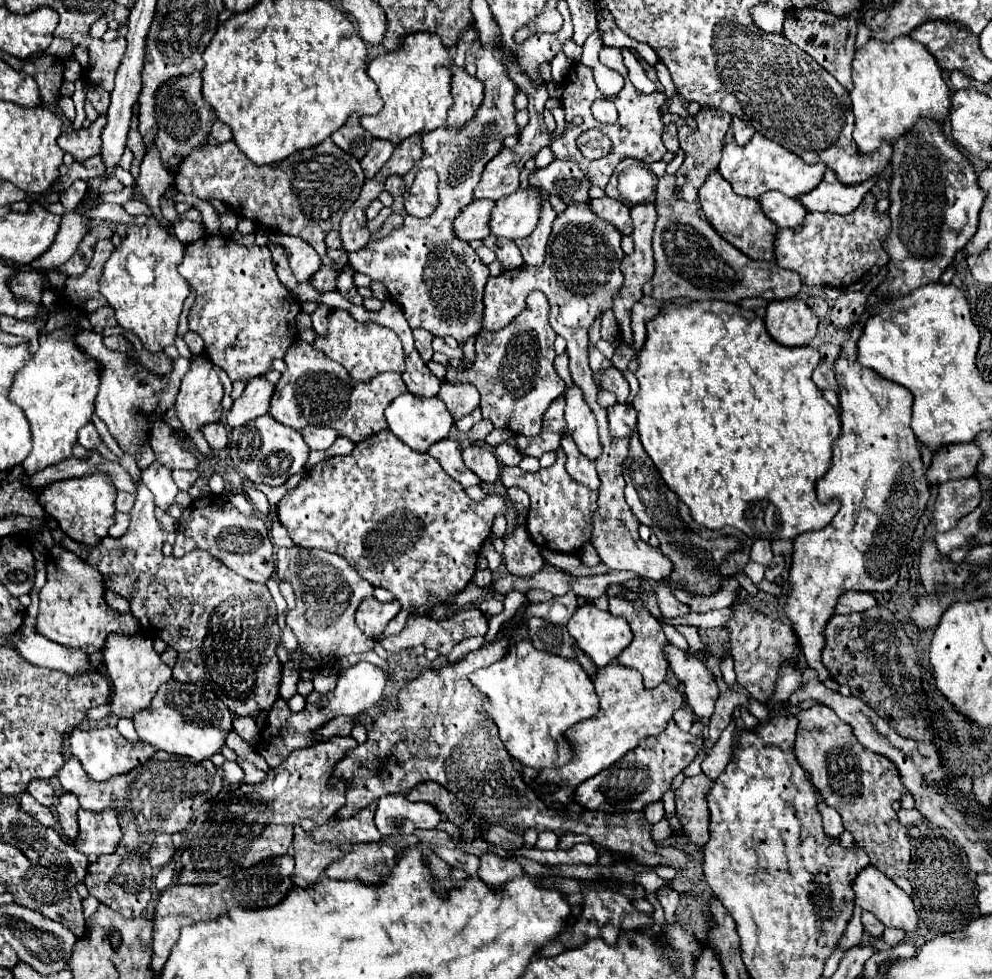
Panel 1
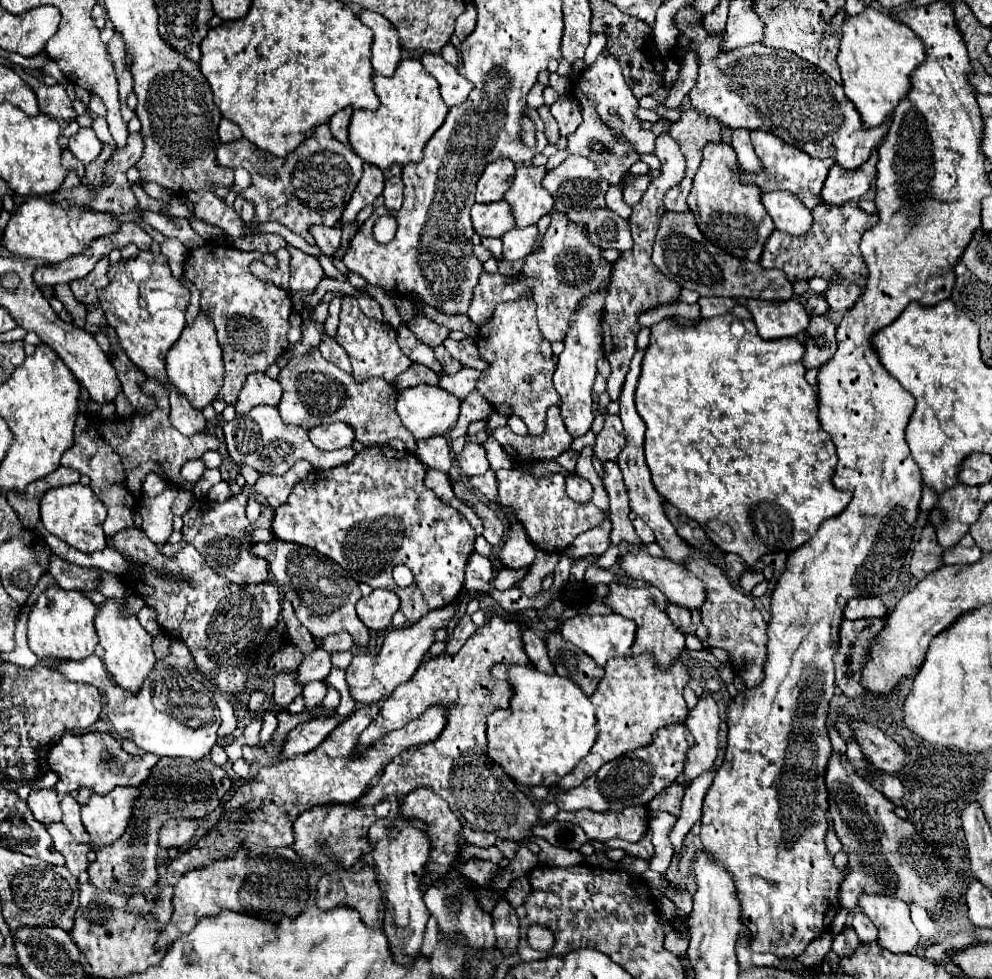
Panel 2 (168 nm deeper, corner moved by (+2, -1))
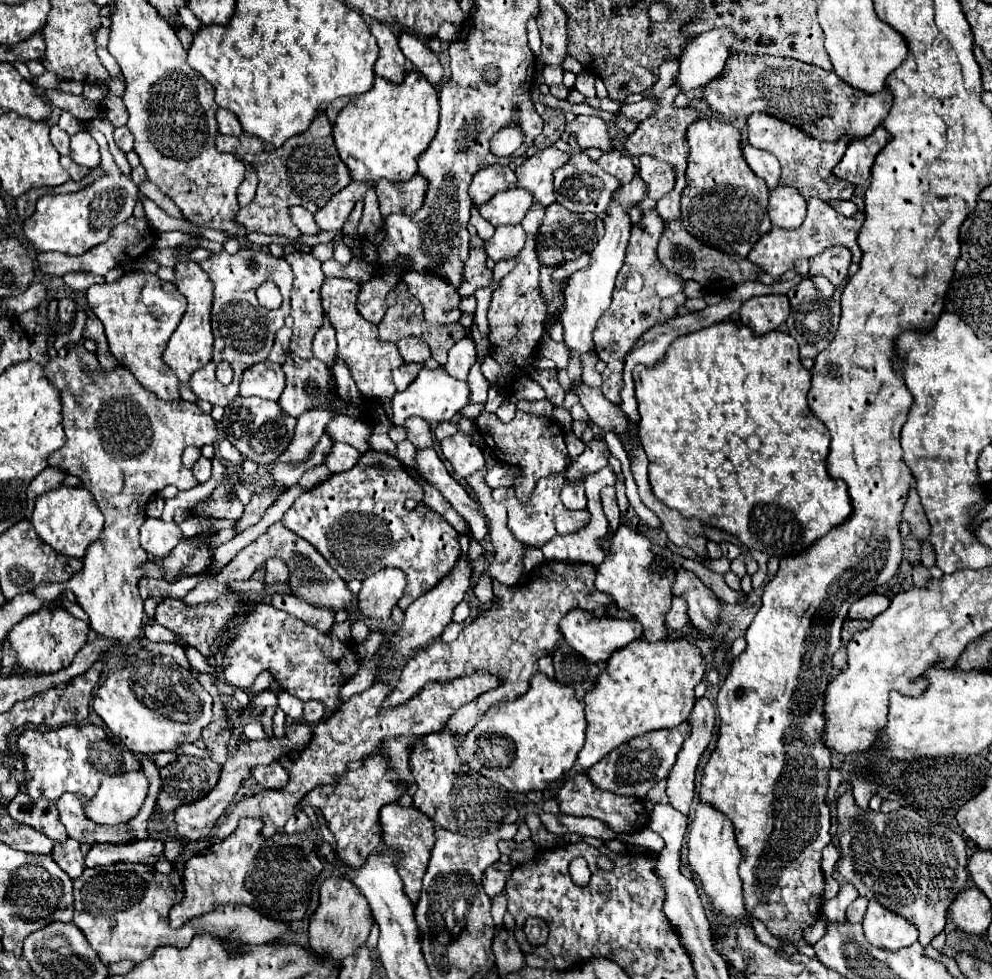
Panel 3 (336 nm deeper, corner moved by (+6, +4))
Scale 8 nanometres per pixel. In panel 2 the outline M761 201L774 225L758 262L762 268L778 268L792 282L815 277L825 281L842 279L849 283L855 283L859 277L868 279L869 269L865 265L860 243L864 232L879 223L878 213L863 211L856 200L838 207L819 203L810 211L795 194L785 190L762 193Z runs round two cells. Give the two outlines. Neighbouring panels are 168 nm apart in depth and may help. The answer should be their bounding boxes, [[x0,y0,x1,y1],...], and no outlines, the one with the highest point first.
[[762,190,812,236],[758,200,879,283]]

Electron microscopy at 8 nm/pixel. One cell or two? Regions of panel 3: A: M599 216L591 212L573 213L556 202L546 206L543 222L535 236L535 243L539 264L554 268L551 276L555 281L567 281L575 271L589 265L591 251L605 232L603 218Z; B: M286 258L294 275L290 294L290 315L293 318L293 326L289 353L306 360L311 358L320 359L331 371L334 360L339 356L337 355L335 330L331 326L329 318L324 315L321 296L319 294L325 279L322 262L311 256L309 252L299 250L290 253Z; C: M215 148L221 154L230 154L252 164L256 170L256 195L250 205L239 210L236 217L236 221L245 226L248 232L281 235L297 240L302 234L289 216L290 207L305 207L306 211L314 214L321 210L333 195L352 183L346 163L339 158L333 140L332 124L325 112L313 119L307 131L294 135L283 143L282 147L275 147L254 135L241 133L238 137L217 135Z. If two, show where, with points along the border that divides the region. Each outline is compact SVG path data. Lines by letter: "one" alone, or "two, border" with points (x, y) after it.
A: two, border (590, 252), (583, 252), (576, 259), (559, 264), (554, 268)
B: two, border (325, 316), (311, 341), (313, 357)
C: one

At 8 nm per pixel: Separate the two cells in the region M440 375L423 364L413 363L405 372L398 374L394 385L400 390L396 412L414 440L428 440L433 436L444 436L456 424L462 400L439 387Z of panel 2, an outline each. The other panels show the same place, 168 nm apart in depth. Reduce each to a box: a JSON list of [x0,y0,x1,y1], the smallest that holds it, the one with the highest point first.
[[394,363,440,391],[396,386,462,440]]

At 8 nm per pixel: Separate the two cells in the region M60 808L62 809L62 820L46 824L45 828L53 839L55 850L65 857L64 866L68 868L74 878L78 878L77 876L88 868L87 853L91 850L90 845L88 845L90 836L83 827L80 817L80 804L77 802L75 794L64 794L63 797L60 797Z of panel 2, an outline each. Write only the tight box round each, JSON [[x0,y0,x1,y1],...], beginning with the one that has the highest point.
[[60,794,90,844],[45,822,91,878]]

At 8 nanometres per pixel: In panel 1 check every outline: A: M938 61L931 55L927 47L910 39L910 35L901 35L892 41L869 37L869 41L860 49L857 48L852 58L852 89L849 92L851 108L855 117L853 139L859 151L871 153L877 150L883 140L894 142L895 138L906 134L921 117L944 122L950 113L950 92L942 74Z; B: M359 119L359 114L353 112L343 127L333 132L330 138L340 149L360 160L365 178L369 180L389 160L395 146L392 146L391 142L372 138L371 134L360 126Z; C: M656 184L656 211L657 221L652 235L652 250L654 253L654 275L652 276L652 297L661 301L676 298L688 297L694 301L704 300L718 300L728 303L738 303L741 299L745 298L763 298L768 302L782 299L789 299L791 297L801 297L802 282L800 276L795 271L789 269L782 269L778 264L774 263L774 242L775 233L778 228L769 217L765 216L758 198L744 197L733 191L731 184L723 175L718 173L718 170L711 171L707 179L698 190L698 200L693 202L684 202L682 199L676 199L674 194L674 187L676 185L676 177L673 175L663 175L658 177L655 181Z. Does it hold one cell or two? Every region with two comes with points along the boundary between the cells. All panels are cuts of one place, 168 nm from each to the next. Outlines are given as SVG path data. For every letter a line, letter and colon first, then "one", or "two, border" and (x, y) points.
A: one
B: two, border (373, 138), (368, 149), (359, 159)
C: two, border (698, 200), (703, 216), (731, 245), (753, 259), (771, 260), (773, 262)

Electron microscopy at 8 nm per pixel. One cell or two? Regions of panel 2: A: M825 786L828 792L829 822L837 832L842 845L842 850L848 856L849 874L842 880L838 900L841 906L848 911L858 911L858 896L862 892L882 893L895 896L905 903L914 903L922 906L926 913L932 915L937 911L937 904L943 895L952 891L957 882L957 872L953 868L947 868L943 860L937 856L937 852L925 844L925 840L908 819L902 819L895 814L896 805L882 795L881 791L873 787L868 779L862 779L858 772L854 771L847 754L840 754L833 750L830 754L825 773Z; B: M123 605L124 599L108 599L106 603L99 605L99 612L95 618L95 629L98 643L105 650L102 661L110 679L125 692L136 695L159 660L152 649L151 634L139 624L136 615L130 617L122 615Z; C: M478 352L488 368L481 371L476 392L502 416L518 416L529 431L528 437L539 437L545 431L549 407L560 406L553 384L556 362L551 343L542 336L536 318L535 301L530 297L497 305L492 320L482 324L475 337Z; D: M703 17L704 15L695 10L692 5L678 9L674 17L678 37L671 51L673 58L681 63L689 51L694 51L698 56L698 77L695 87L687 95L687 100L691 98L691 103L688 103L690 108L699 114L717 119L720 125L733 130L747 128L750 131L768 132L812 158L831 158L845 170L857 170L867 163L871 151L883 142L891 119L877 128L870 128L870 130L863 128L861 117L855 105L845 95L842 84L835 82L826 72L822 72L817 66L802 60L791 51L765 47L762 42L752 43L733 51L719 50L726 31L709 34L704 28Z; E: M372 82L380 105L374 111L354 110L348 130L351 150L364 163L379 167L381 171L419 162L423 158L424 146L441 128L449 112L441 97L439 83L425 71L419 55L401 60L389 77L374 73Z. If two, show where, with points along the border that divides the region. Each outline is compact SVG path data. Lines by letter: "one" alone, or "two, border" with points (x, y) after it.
A: one
B: one
C: one
D: one
E: one

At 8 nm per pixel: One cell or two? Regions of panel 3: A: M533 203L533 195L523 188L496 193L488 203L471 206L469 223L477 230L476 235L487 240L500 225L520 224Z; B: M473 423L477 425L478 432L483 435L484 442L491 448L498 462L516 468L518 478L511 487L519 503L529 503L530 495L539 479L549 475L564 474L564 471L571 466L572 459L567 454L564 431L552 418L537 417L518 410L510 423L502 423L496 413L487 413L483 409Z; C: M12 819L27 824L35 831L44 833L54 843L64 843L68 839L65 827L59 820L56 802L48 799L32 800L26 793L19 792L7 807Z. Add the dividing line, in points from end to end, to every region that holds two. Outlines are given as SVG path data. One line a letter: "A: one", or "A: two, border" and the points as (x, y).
A: two, border (478, 206), (478, 212), (495, 228)
B: one
C: one

